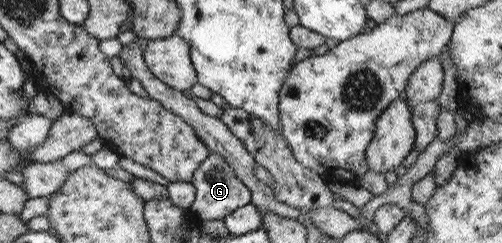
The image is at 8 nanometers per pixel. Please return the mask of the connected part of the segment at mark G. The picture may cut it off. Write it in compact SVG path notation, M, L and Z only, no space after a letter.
M217 156L208 158L194 173L192 184L196 188L196 197L188 209L188 213L197 216L201 223L215 218L225 218L230 212L251 202L251 191L243 181L234 173L226 169L225 164Z

